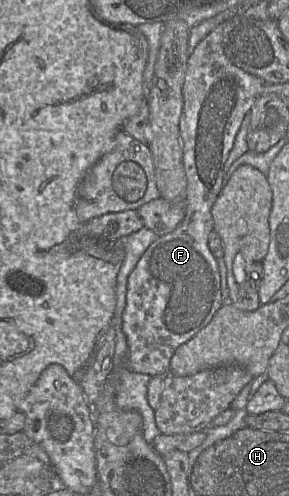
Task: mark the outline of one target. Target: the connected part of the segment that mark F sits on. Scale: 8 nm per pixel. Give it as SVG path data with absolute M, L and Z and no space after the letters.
M224 22L217 25L202 39L189 56L182 86L183 109L179 120L179 135L187 177L186 215L172 232L158 237L147 248L128 277L126 306L122 316L122 330L128 346L125 366L133 372L151 377L169 373L170 361L176 349L207 326L226 303L221 292L217 258L209 248L209 235L214 231L212 207L223 187L226 174L223 171L224 164L243 118L261 96L265 83L235 66L227 58L222 44L223 24Z

